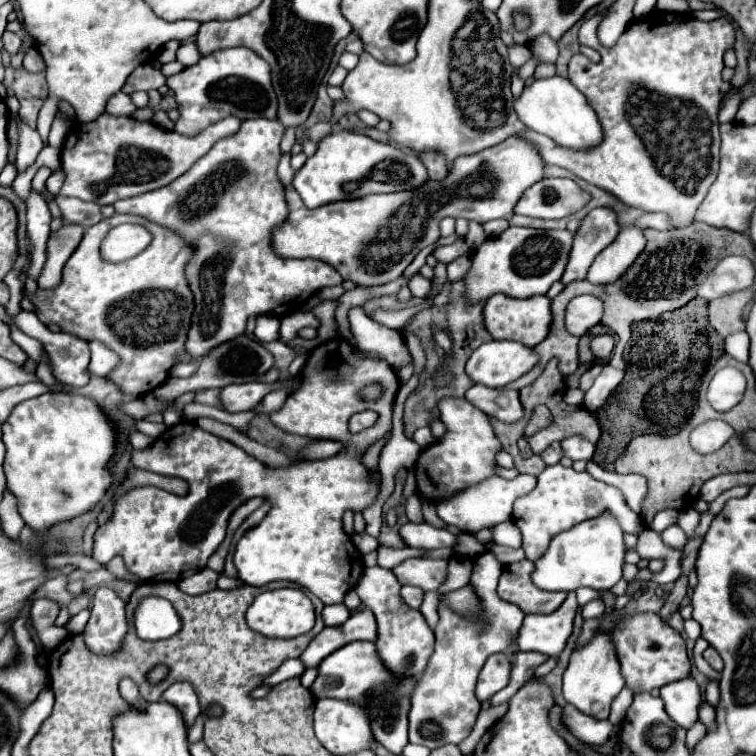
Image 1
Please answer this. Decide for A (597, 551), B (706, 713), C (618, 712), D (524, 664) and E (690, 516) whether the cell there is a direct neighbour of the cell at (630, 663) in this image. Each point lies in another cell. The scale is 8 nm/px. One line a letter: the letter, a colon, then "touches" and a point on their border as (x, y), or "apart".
A: apart
B: apart
C: touches (630, 688)
D: apart
E: apart

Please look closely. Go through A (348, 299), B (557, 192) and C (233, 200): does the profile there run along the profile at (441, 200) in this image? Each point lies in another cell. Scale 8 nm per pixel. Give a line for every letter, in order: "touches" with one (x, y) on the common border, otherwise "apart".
A: touches (379, 285)
B: touches (524, 192)
C: touches (297, 257)

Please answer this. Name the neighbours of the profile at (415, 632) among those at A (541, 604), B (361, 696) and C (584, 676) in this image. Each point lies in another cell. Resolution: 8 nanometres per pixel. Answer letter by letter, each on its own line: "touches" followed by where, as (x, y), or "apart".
A: apart
B: touches (388, 667)
C: apart

